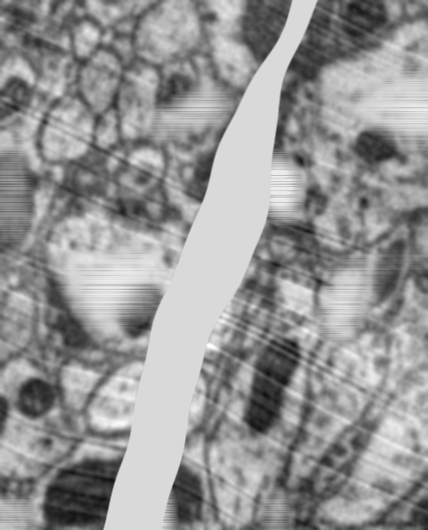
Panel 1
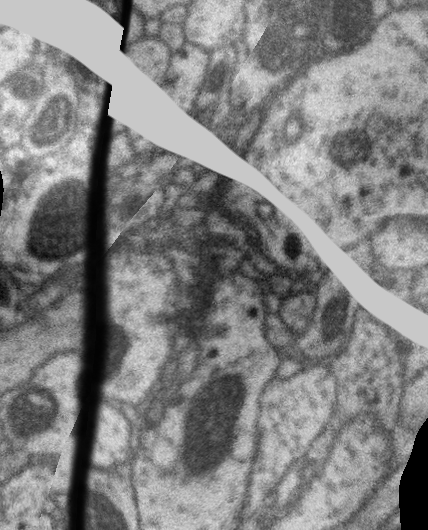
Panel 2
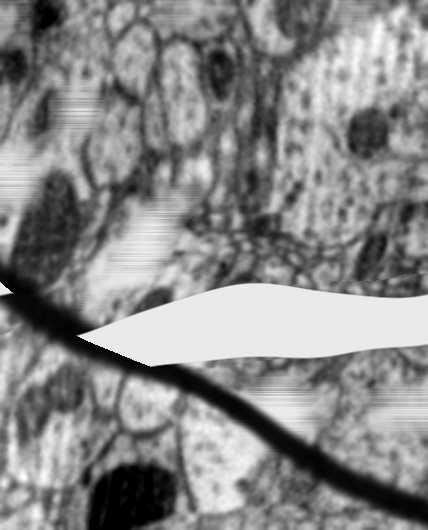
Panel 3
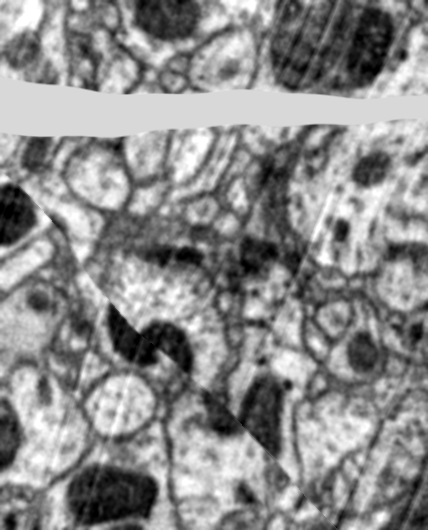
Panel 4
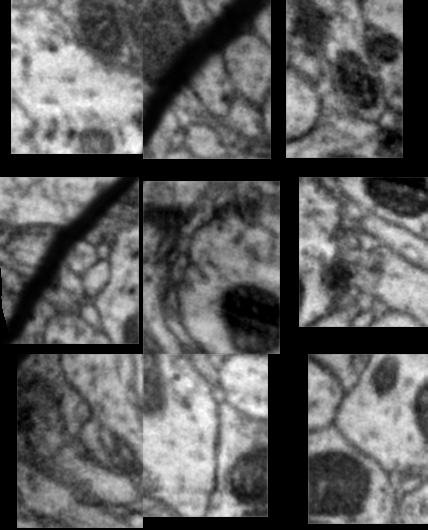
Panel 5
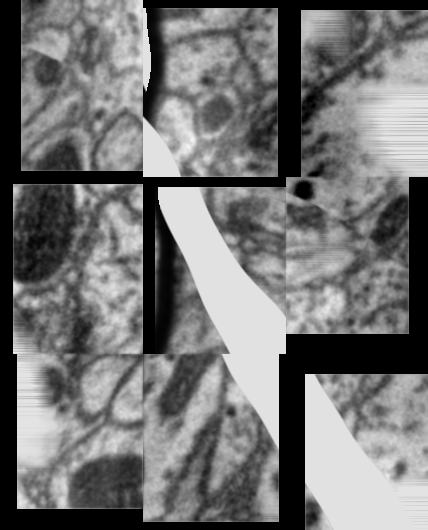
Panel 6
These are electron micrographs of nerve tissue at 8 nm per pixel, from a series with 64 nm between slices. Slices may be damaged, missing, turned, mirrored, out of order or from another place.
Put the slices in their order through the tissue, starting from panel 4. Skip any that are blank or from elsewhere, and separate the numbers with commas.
4, 5, 2, 1, 3, 6

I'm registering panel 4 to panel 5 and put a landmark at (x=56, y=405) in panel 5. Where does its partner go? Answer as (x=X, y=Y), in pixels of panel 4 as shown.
(x=376, y=461)

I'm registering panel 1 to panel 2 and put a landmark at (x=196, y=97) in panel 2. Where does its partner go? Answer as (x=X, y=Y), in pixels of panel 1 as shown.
(x=151, y=116)

